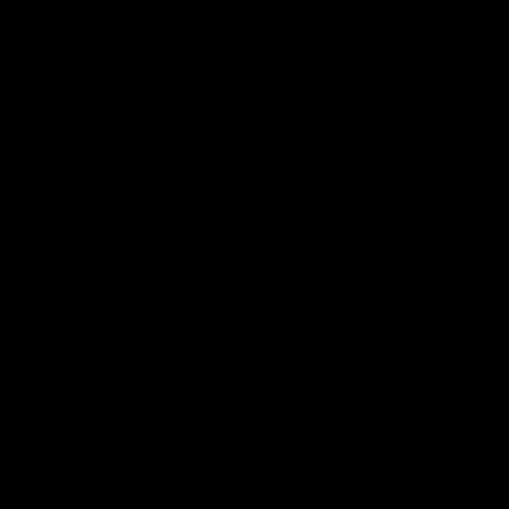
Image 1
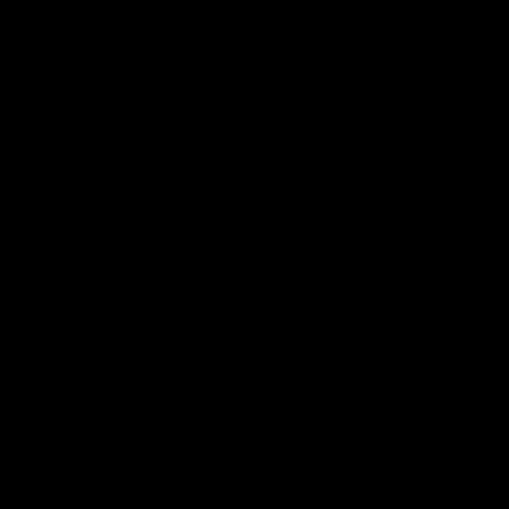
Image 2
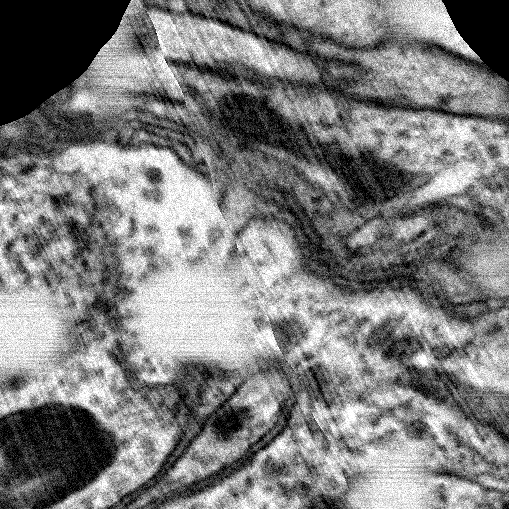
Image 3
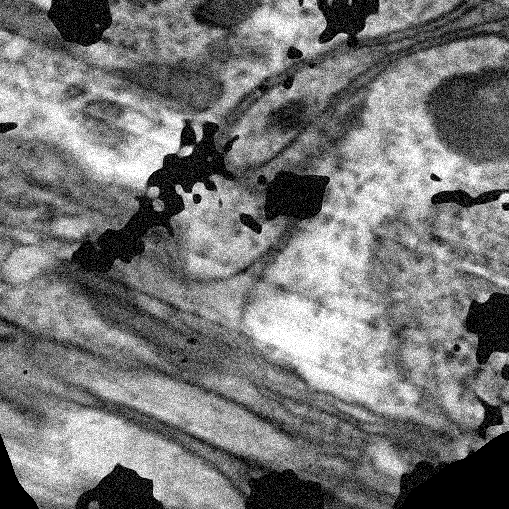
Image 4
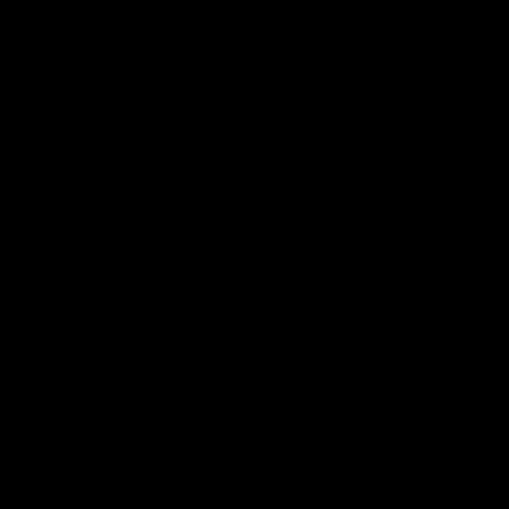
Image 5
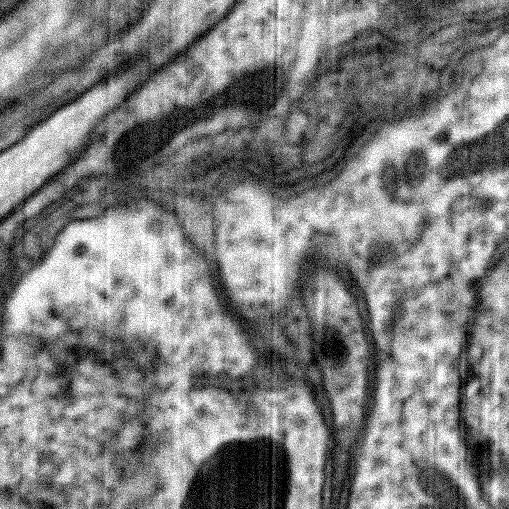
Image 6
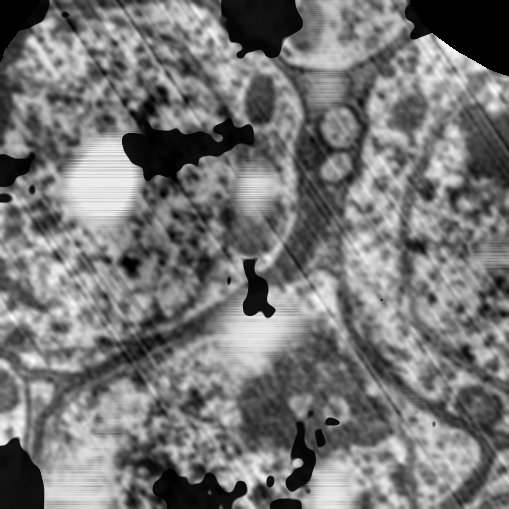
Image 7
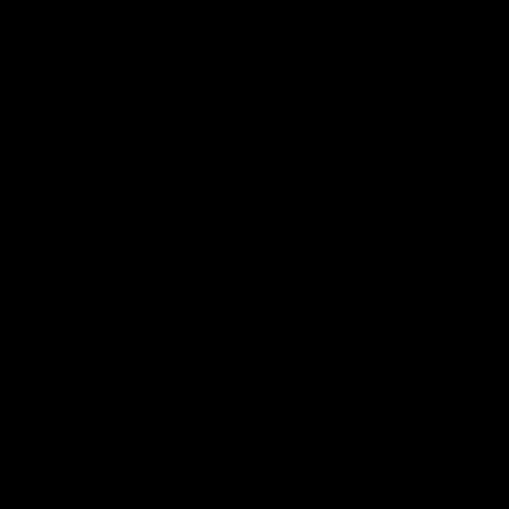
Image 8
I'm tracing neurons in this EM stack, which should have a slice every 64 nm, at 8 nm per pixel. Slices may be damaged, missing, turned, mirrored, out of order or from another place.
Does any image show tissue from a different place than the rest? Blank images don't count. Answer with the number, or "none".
7

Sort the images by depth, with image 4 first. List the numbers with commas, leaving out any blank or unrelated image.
4, 3, 6

